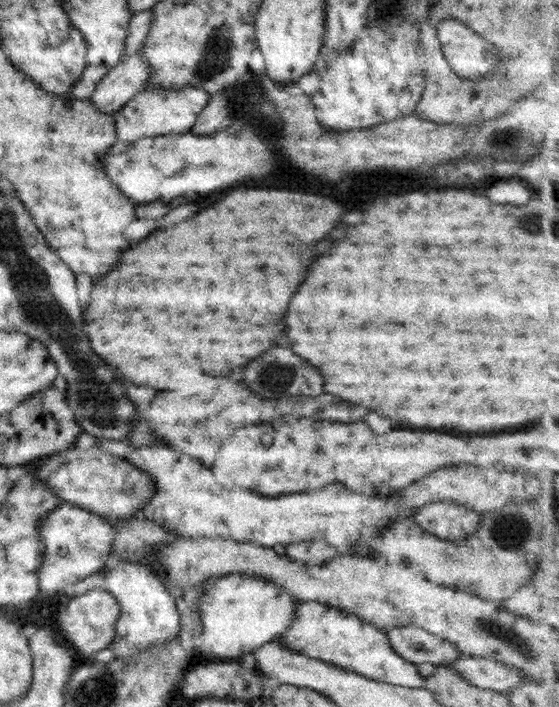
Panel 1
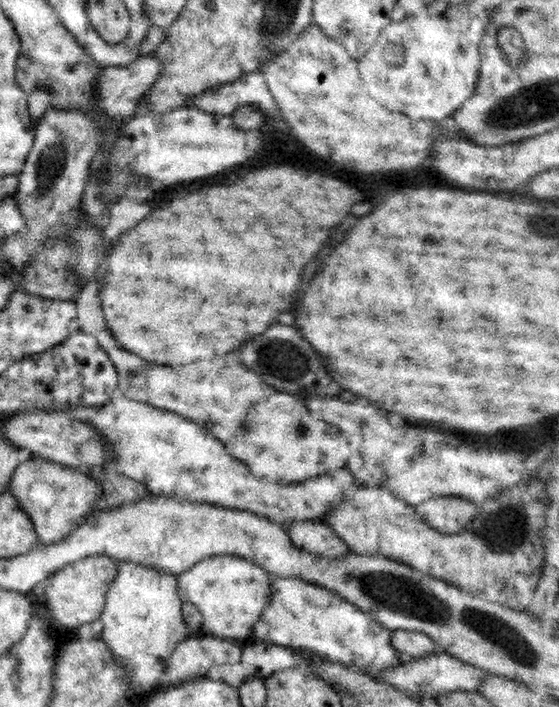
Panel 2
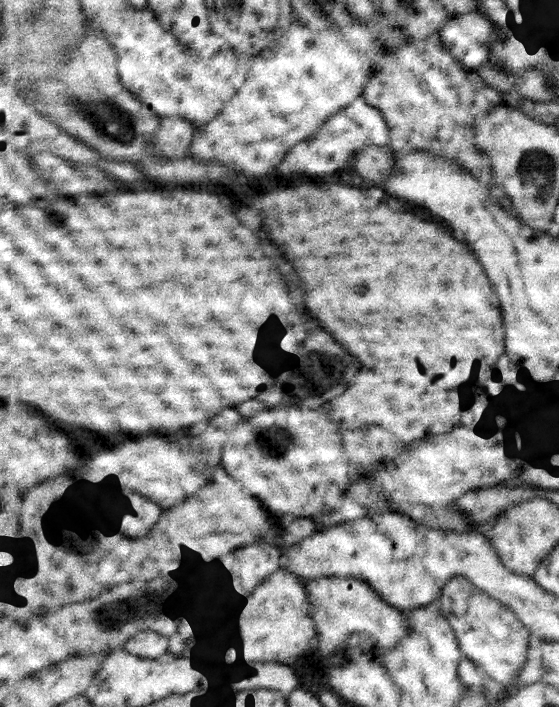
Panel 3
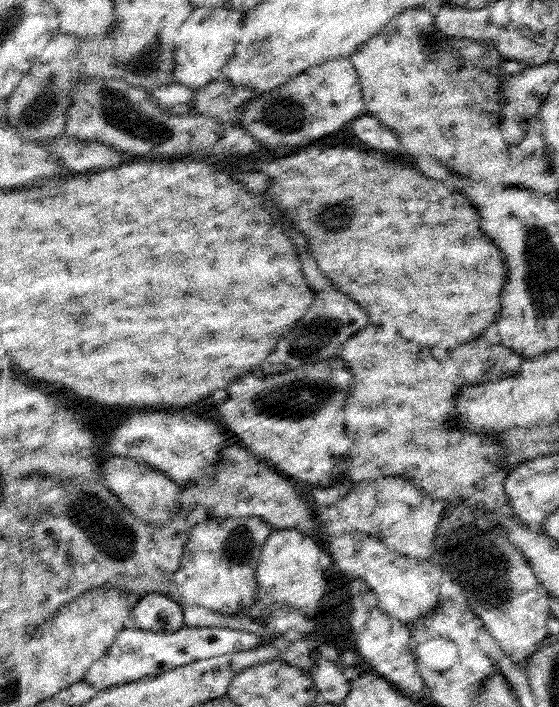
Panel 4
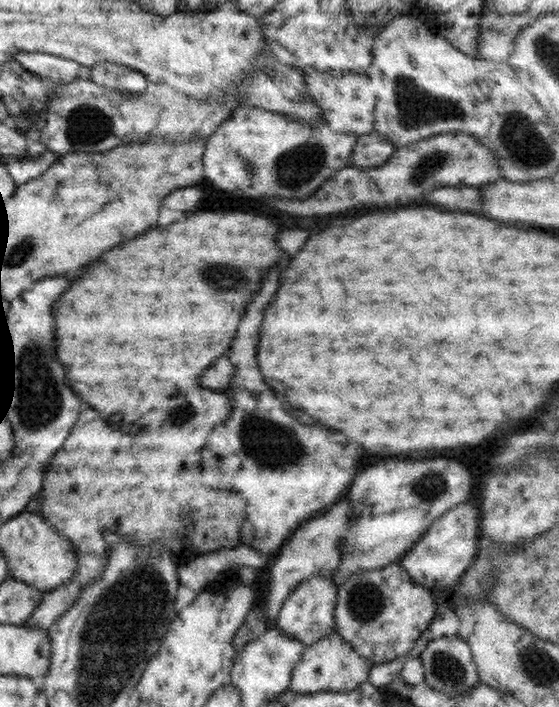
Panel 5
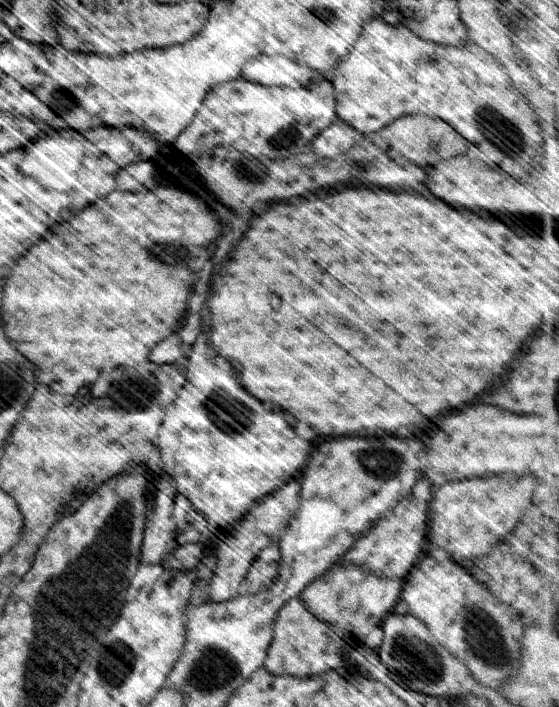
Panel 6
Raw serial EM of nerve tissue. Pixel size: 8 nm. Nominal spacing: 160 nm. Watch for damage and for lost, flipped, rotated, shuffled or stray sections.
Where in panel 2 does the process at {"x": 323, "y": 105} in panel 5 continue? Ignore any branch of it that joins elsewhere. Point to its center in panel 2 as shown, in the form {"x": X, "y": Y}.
{"x": 443, "y": 75}

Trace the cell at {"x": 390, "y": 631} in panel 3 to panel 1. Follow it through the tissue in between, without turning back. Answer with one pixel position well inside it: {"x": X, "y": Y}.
{"x": 237, "y": 613}

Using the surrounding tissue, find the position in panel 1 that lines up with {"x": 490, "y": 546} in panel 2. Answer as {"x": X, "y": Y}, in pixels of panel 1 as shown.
{"x": 485, "y": 544}

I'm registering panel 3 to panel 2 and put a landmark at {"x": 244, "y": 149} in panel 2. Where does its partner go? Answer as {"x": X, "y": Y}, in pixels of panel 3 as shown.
{"x": 354, "y": 171}

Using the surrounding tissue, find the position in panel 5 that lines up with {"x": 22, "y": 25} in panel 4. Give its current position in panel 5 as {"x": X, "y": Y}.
{"x": 538, "y": 63}

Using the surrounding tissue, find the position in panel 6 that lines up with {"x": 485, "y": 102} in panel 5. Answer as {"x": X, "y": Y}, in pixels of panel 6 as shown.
{"x": 457, "y": 85}

